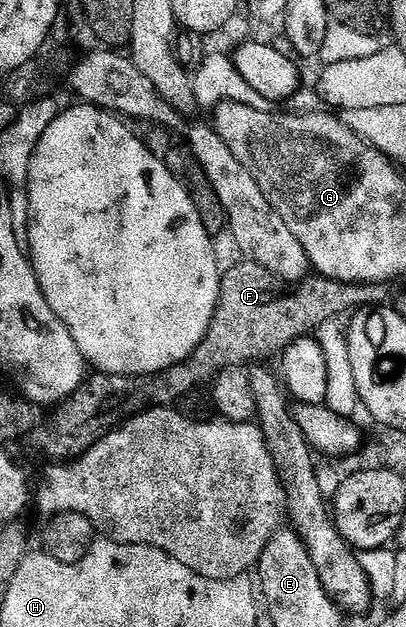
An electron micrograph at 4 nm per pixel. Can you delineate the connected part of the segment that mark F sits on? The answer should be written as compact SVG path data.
M245 259L244 264L236 264L233 268L225 267L220 277L220 293L214 310L214 318L210 322L210 330L206 330L204 340L192 354L182 362L149 376L123 376L122 374L106 374L96 372L89 375L74 394L70 394L61 404L55 405L54 410L44 421L37 423L30 433L32 444L47 459L52 462L63 462L81 456L97 444L108 432L134 418L138 413L151 408L170 408L179 405L185 398L191 397L195 388L211 385L218 374L227 368L252 366L264 362L267 356L279 357L285 348L289 348L295 340L311 337L317 330L336 322L339 316L347 317L357 310L369 306L380 306L387 298L388 292L383 283L377 284L347 284L341 280L327 280L319 274L293 282L283 280L270 270L258 266L253 260Z

